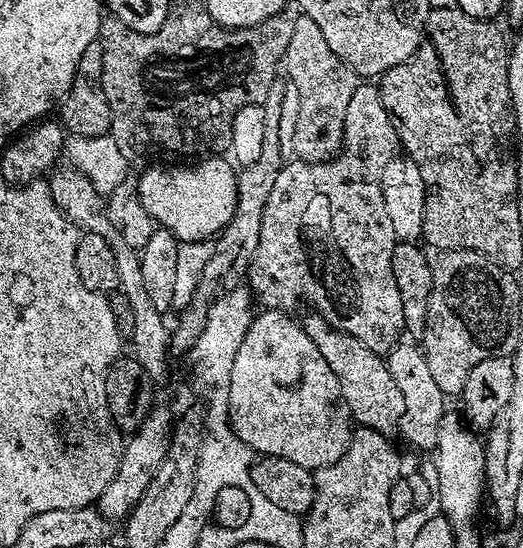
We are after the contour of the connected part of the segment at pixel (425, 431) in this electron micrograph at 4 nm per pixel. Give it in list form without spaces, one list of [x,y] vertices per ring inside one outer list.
[[[401,341],[387,352],[386,362],[390,369],[390,377],[394,377],[395,384],[402,393],[404,412],[400,418],[398,434],[412,447],[420,451],[431,452],[440,436],[440,422],[446,413],[446,397],[442,389],[438,389],[434,376],[430,373],[430,365],[426,365],[426,357],[419,346],[407,341]]]

